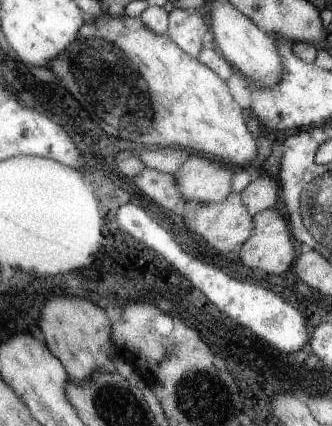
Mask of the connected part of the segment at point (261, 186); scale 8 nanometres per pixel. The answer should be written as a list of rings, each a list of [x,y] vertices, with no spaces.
[[[256,174],[247,187],[243,190],[243,198],[248,210],[254,214],[260,211],[274,207],[278,202],[280,194],[280,185],[278,178],[268,174]]]

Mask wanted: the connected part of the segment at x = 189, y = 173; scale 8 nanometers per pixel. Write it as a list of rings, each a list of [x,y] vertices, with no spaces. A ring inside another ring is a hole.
[[[192,155],[174,174],[183,197],[190,201],[219,203],[232,192],[234,170],[206,155]]]

